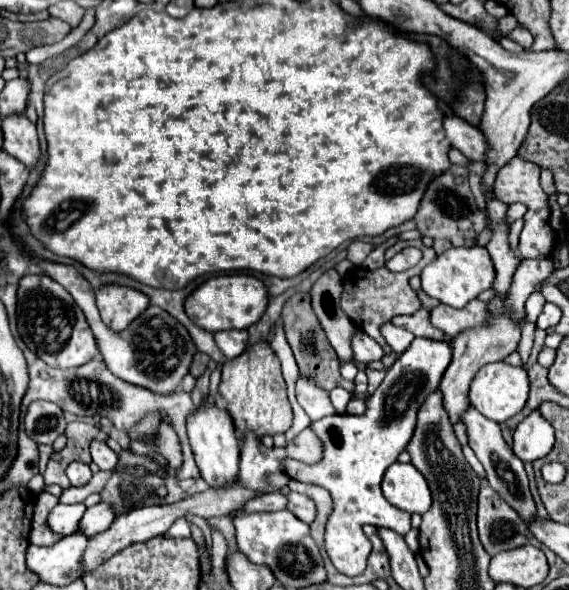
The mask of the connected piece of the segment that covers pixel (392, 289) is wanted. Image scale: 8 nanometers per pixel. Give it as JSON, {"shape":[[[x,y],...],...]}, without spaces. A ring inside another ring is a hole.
{"shape":[[[408,240],[408,242],[396,242],[394,246],[390,246],[386,250],[386,260],[390,260],[396,252],[400,252],[406,246],[416,246],[422,250],[422,260],[416,264],[416,268],[410,268],[406,272],[390,272],[388,268],[380,268],[380,270],[366,270],[366,268],[354,268],[344,276],[344,292],[342,292],[342,310],[346,312],[346,316],[362,330],[366,332],[370,338],[374,338],[382,350],[386,354],[390,354],[390,346],[386,344],[384,336],[380,334],[380,328],[390,322],[394,316],[398,314],[414,314],[416,310],[420,310],[420,302],[416,292],[410,288],[408,280],[410,276],[416,276],[422,272],[422,268],[426,264],[430,264],[436,258],[436,252],[432,248],[426,248],[422,244],[422,240]]]}

